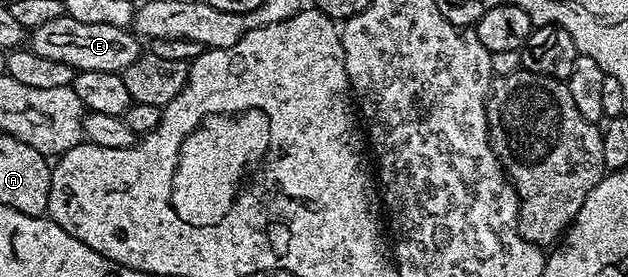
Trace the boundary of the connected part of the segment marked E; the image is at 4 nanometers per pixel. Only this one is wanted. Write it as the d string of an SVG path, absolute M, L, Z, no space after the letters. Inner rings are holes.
M68 16L50 20L48 24L39 24L28 35L27 46L35 52L35 56L47 56L47 60L60 60L67 64L74 72L86 70L87 72L111 72L120 74L121 71L131 68L135 60L139 60L143 53L142 39L129 28L115 28L111 24L83 24Z

